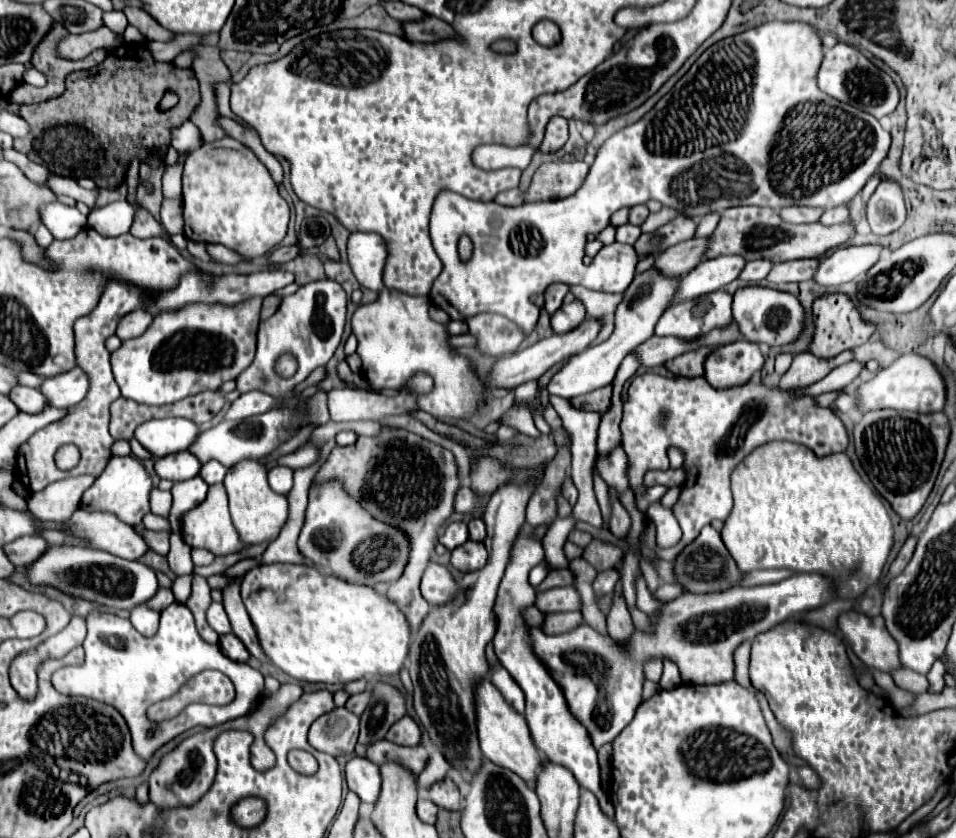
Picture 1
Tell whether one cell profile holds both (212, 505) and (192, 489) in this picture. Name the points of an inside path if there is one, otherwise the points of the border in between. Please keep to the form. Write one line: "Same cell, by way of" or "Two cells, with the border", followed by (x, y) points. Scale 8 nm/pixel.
Two cells, with the border (181, 533), (182, 517), (205, 500), (209, 486)

